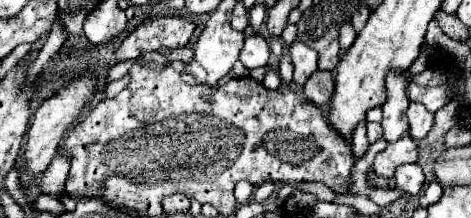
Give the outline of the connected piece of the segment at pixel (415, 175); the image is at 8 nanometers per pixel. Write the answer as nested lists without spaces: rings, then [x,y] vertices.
[[[417,162],[403,164],[395,172],[395,184],[405,194],[417,196],[421,192],[421,188],[423,188],[423,182],[425,182],[425,174],[423,174],[423,170],[421,170],[421,166]]]

